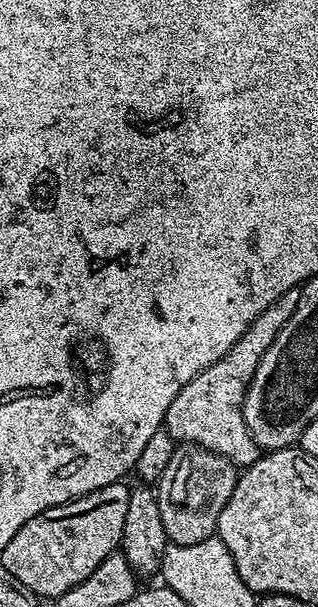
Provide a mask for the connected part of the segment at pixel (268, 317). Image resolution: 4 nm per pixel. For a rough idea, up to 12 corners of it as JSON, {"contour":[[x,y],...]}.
{"contour":[[301,287],[168,405],[165,431],[239,469],[260,454],[242,416],[248,385]]}

